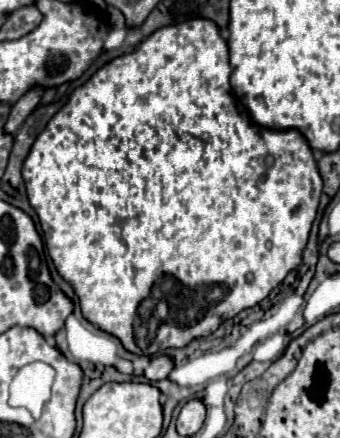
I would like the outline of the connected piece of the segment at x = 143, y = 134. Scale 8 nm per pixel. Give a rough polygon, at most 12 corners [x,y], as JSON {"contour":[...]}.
{"contour":[[216,22],[98,68],[24,160],[134,354],[302,262],[322,194]]}

